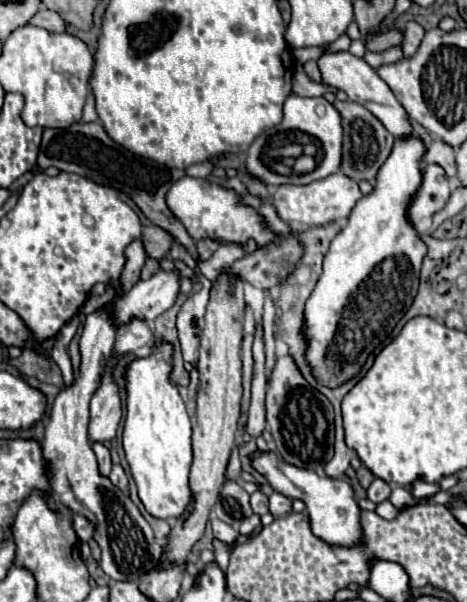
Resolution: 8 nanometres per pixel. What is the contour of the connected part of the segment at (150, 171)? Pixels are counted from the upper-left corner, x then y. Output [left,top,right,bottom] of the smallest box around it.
[38,122,196,256]

